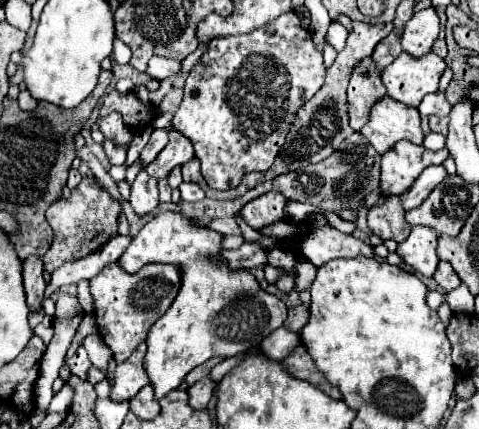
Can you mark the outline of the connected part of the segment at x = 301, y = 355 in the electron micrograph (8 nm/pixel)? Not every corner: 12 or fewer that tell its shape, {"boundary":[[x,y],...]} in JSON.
{"boundary":[[300,345],[284,363],[294,377],[320,387],[332,399],[340,391],[320,375],[312,357]]}

